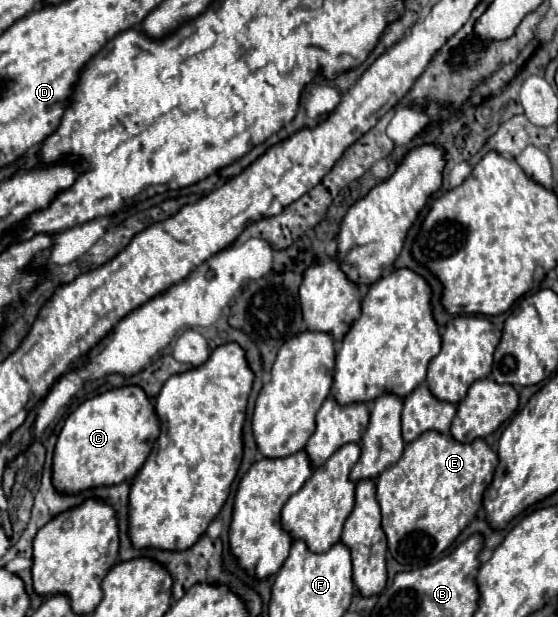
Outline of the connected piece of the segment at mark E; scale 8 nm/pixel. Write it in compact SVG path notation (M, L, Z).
M425 431L407 443L401 459L377 477L377 501L383 515L381 527L393 559L411 567L437 561L475 519L495 465L497 453L483 439L459 443L451 435Z

